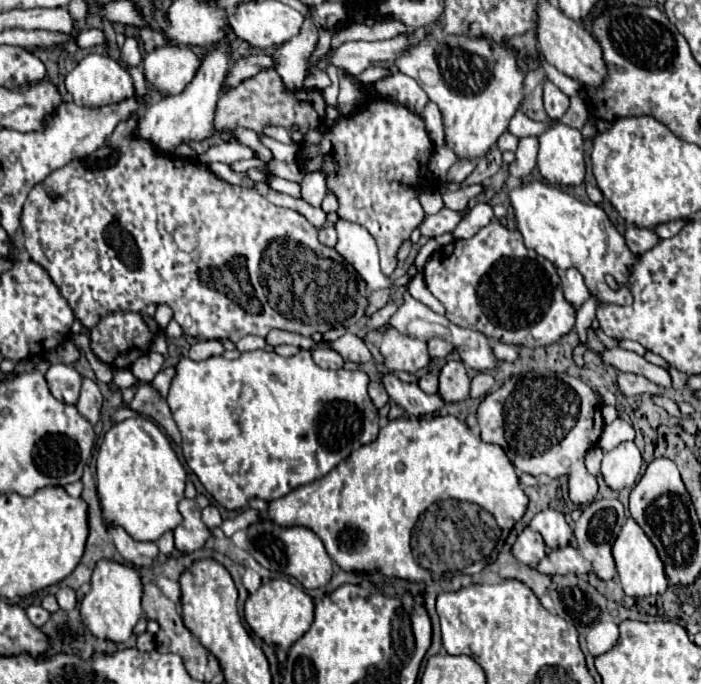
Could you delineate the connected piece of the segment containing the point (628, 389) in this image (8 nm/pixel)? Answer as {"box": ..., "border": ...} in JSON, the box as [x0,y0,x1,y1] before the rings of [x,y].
{"box":[619,372,665,396],"border":[[[619,372],[619,388],[625,396],[637,396],[637,394],[651,394],[651,396],[661,396],[665,394],[665,388],[659,384],[653,384],[651,380],[645,380],[645,376],[635,376],[635,374],[623,374]]]}

